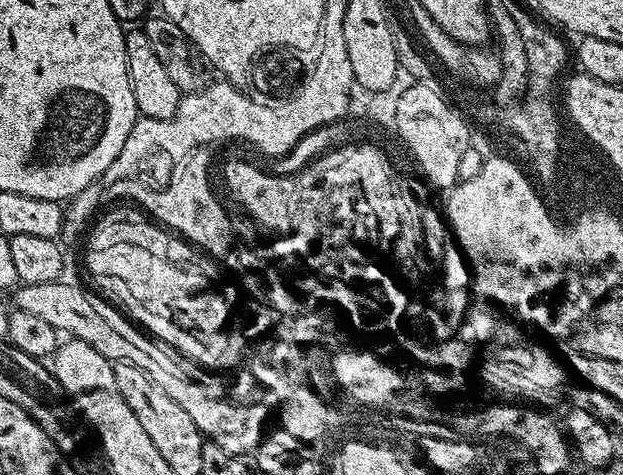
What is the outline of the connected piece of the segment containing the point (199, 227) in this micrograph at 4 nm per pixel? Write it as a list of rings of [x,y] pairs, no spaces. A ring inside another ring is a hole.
[[[207,148],[196,150],[185,161],[179,162],[165,189],[147,189],[140,179],[130,181],[110,181],[103,186],[102,197],[108,203],[131,203],[139,207],[153,222],[167,227],[179,235],[189,245],[203,251],[213,259],[223,259],[234,246],[232,221],[224,210],[224,205],[212,194],[212,181],[208,178],[208,168],[212,157]]]

